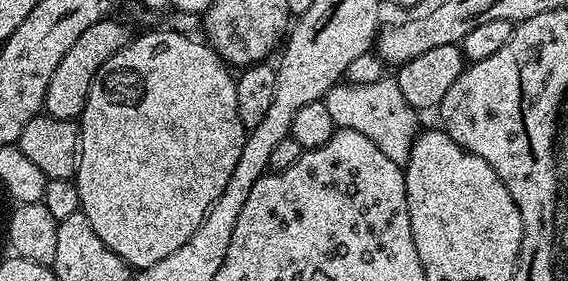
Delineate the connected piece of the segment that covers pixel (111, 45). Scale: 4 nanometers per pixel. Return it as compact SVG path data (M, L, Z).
M106 17L101 22L93 23L67 49L63 60L59 60L59 68L51 76L51 84L47 84L47 96L43 107L44 113L50 118L59 120L80 119L89 89L95 85L97 73L102 73L106 60L115 52L119 52L131 39L131 32L121 22L112 22Z

